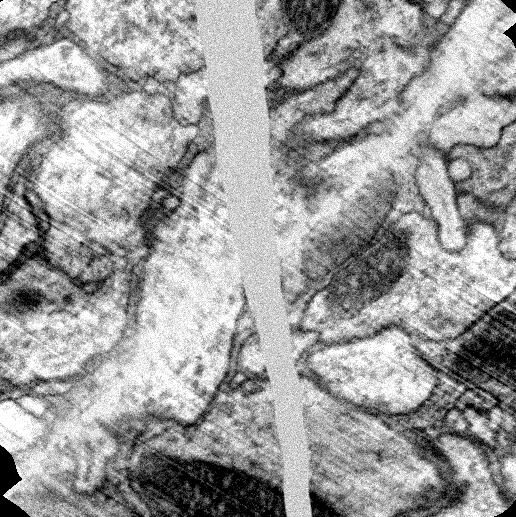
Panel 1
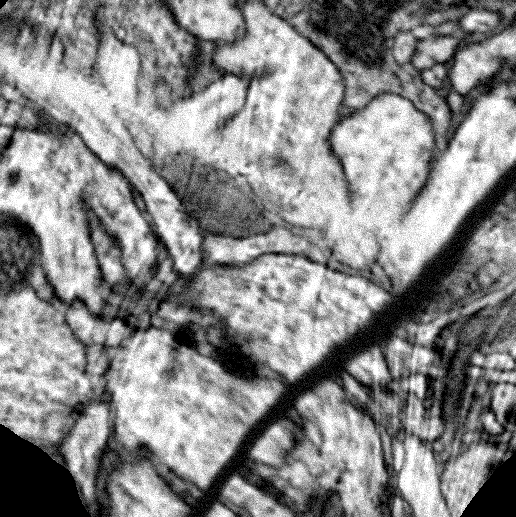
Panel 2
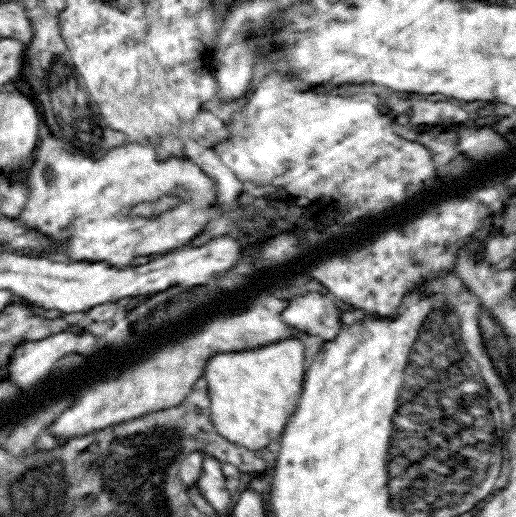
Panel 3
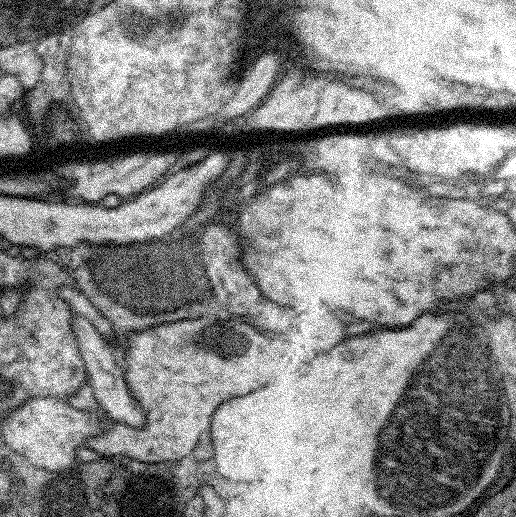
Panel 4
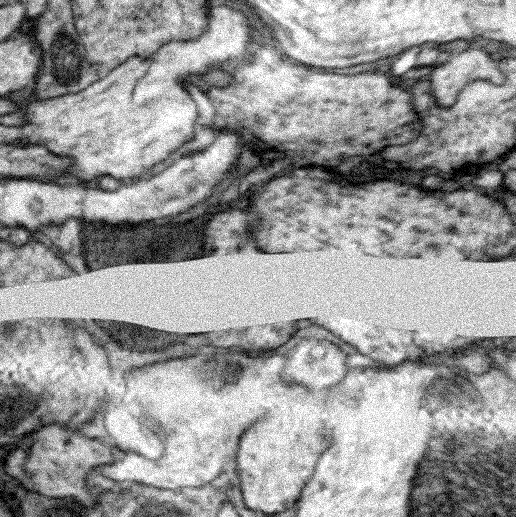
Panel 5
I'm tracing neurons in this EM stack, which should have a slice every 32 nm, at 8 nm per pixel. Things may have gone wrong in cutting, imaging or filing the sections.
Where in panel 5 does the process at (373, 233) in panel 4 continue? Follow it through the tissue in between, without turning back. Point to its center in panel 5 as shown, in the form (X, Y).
(364, 229)

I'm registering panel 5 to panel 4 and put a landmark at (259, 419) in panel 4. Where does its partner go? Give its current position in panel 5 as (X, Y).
(284, 446)

